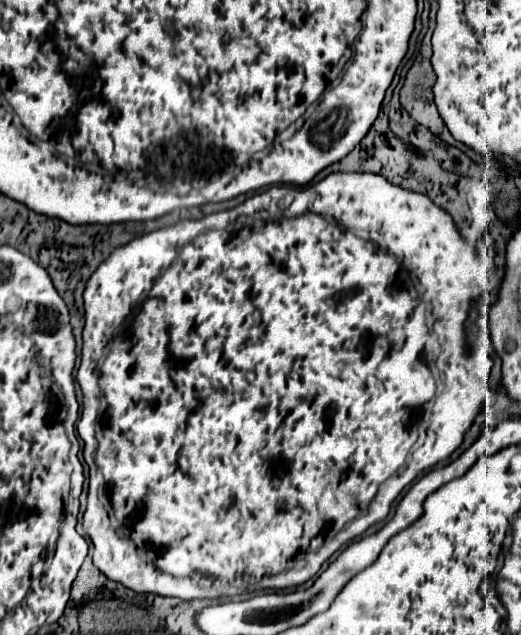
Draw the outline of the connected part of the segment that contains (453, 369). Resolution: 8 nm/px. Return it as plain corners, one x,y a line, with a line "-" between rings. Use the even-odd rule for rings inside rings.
332,172
324,180
300,190
288,186
272,186
266,192
248,198
244,204
231,210
213,213
200,220
182,220
173,226
134,238
132,242
116,248
92,272
92,276
84,286
82,298
84,298
86,314
84,314
84,328
82,328
82,358
74,370
74,380
82,392
80,398
82,416
76,424
76,432
84,440
84,460
90,466
90,492
88,492
88,508
84,514
84,530
94,546
94,554
92,554
94,566
110,580
120,582
122,586
134,592
174,596
180,600
196,600
196,598
210,600
220,596
238,596
250,590
264,588
262,582
268,578
274,578
274,590
294,588
308,582
340,546
359,537
370,526
382,521
388,515
391,504
399,495
396,484
384,484
384,482
398,482
398,480
390,480
390,476
396,474
402,476
400,480
402,482
400,488
402,488
404,474
406,474
407,486
423,472
436,466
438,462
444,462
462,444
464,434
468,432
474,418
482,410
482,404
490,390
486,382
480,380
478,374
490,374
494,366
490,330
488,326
484,330
480,328
480,340
474,340
474,348
468,350
464,322
468,318
468,306
474,300
478,300
486,290
488,284
486,268
488,266
486,266
482,244
472,246
470,242
466,242
466,238
460,236
454,220
450,218
450,214
446,214
444,208
436,206
422,192
404,190
396,184
390,184
384,176
370,174
370,172
362,172
362,174
-
284,194
294,194
294,204
288,210
278,208
278,200
-
178,252
183,262
180,271
177,267
171,268
172,262
176,258
179,259
-
402,264
412,272
412,276
418,278
424,290
422,294
430,302
432,316
436,318
434,332
438,334
440,340
440,356
436,360
442,378
440,394
436,394
436,382
424,358
426,324
422,322
416,310
402,310
402,306
406,306
406,298
410,298
410,306
424,306
414,302
414,296
418,296
414,292
418,290
410,290
410,286
406,286
406,274
400,274
-
142,302
144,303
132,318
131,328
126,328
124,334
112,336
112,330
124,322
124,318
131,314
136,304
-
206,396
210,396
210,420
190,420
190,416
196,414
196,408
202,406
202,400
206,400
-
94,430
98,440
96,456
94,456
-
414,442
422,442
422,447
414,450
408,465
398,471
398,468
402,468
402,462
406,462
408,450
412,448
-
112,510
120,524
120,530
126,536
118,536
118,532
110,526

